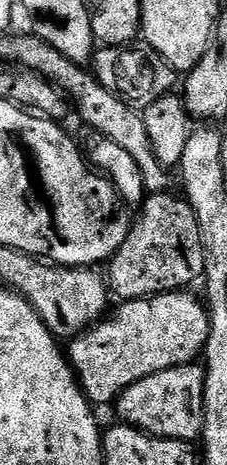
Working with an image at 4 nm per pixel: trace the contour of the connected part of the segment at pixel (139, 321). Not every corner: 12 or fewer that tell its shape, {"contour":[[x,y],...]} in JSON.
{"contour":[[191,291],[125,301],[74,338],[88,402],[198,362],[211,330]]}

